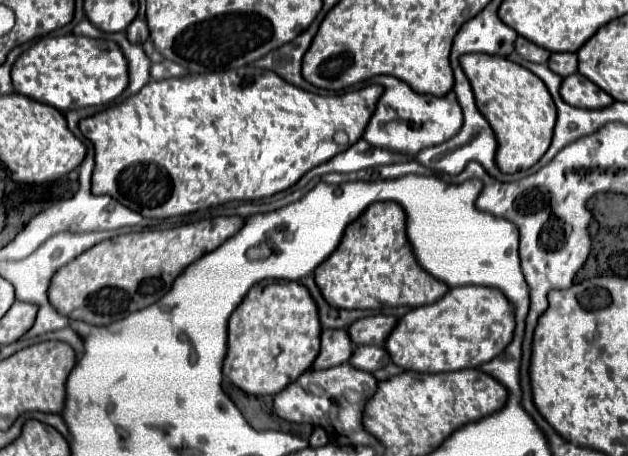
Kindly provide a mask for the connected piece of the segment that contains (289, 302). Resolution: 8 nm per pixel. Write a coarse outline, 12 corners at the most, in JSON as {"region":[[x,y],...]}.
{"region":[[261,281],[229,319],[223,375],[275,395],[313,367],[319,309]]}

